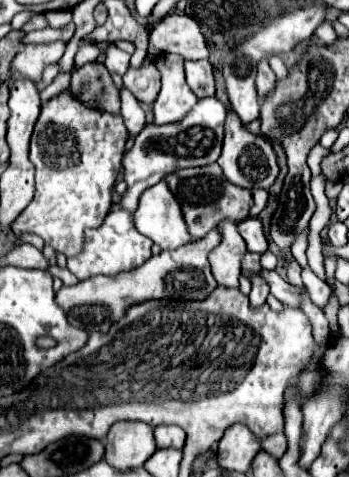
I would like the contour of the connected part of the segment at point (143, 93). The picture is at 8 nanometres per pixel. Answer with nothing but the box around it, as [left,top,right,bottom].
[123,58,161,106]

